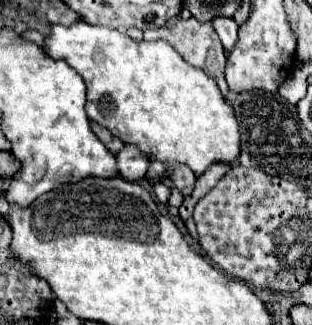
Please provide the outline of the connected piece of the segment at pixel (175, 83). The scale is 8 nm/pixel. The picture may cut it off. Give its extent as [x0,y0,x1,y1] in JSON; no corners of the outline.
[42,20,240,176]

